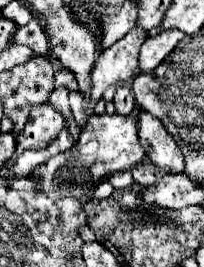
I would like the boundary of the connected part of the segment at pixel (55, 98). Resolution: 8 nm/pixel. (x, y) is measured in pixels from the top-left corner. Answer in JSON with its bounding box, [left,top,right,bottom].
[49,87,71,119]

